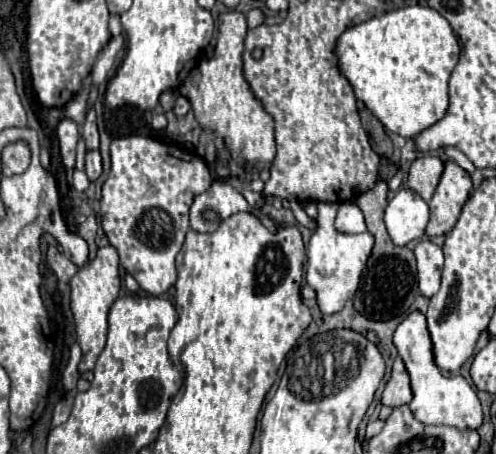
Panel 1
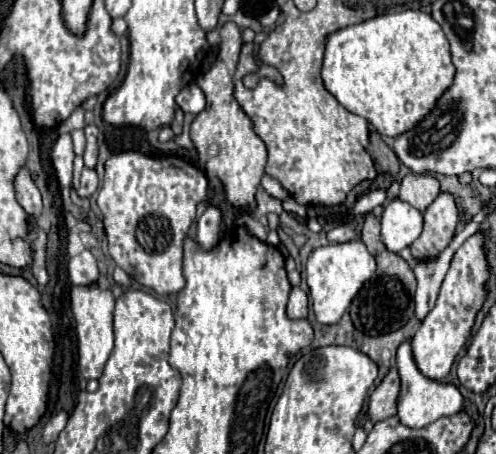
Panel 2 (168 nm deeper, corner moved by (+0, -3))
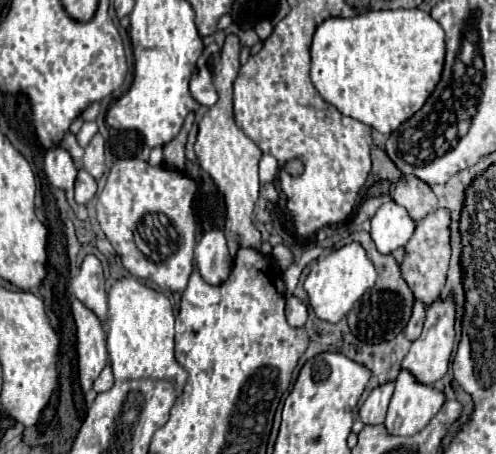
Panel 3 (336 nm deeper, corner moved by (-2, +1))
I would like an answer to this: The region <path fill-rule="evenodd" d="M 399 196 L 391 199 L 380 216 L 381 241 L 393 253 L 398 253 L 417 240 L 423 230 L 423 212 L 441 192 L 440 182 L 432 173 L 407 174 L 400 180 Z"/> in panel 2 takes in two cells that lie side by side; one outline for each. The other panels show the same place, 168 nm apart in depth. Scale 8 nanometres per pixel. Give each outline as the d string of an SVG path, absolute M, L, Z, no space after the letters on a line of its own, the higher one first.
M432 173L407 174L400 180L399 200L424 212L441 192L440 182Z
M399 197L391 199L380 216L381 241L393 253L398 253L417 240L423 230L423 212Z

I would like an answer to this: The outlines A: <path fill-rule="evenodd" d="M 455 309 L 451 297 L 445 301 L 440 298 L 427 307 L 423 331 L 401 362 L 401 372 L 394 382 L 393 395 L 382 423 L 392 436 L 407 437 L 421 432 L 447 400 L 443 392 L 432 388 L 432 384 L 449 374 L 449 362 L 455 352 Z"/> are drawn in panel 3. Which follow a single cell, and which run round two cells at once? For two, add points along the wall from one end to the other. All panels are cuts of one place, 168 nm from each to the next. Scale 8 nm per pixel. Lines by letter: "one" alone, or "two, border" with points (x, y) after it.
A: two, border (400, 370), (405, 369), (420, 383), (431, 387)

